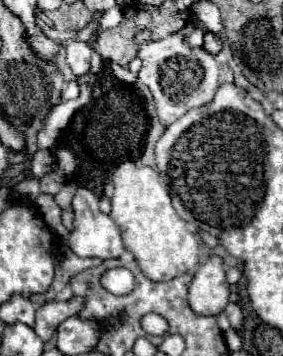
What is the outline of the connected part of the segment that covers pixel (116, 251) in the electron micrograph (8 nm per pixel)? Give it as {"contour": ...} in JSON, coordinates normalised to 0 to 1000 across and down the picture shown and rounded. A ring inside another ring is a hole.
{"contour":[[[279,528],[258,551],[258,601],[265,601],[265,646],[244,657],[244,680],[237,691],[286,725],[420,725],[442,708],[428,657],[413,629],[399,624],[399,612],[385,612],[378,601],[364,601],[350,590],[350,556],[307,534],[307,528]]]}

